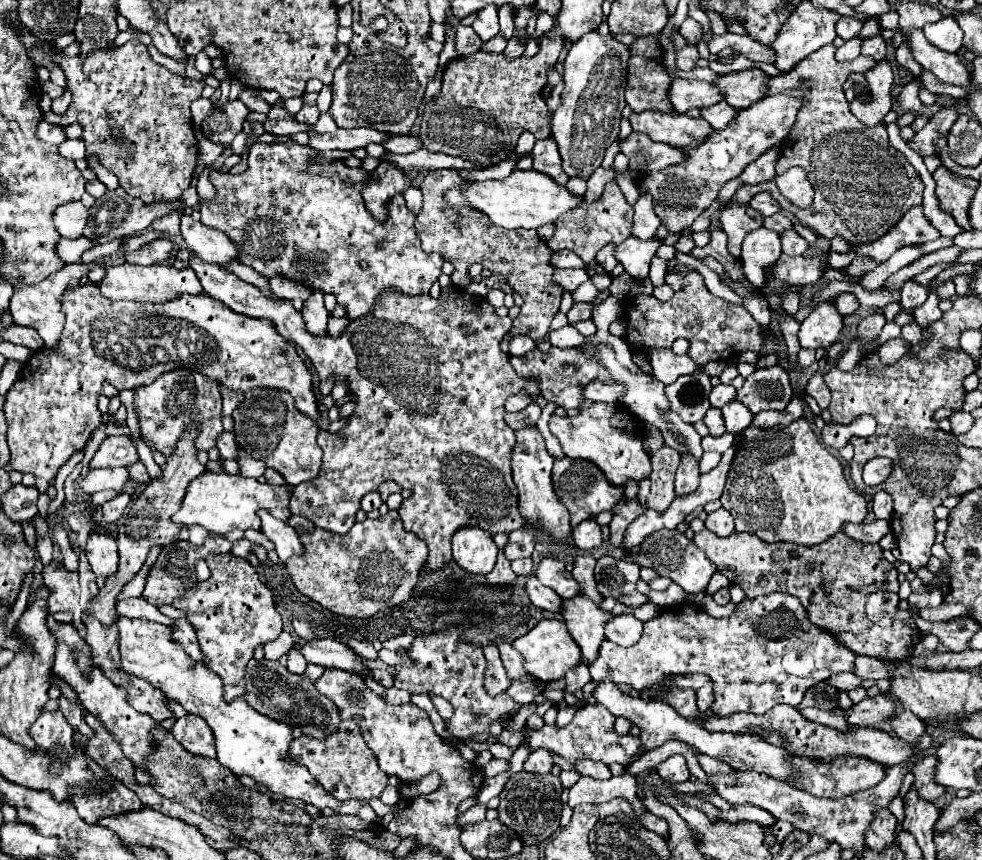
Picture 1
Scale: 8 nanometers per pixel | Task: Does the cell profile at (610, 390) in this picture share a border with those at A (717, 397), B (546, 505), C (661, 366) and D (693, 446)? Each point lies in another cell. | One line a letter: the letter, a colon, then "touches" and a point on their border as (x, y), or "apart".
A: apart
B: apart
C: apart
D: touches (622, 390)

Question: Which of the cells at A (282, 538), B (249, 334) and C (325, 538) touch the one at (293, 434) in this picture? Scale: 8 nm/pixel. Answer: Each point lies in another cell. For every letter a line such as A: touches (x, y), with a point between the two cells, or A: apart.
A: apart
B: touches (289, 396)
C: apart

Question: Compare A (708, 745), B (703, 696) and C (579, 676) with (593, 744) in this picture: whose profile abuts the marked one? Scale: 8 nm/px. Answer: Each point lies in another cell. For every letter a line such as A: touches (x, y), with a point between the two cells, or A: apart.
A: touches (606, 709)
B: apart
C: apart

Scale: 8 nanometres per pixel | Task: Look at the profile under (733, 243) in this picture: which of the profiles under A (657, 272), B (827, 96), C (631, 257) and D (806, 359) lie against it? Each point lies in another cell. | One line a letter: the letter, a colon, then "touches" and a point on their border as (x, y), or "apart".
A: apart
B: touches (739, 202)
C: apart
D: apart

